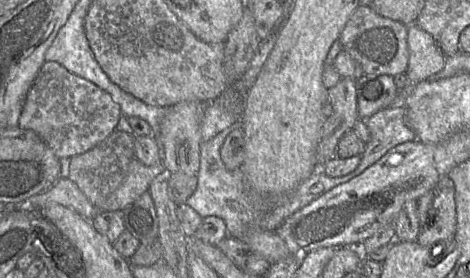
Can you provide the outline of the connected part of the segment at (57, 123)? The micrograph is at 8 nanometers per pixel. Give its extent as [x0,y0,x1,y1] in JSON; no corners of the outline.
[18,61,121,158]

